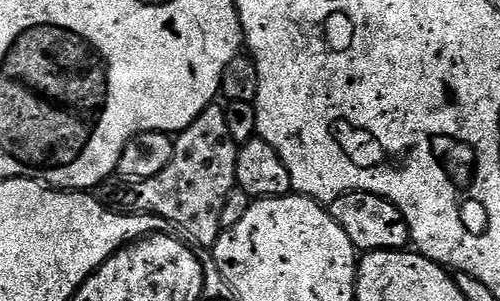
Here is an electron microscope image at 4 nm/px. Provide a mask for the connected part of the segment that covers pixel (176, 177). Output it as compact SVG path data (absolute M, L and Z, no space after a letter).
M219 102L210 104L188 128L184 128L174 137L174 142L175 149L169 166L165 166L165 170L161 170L161 174L153 178L132 183L128 187L131 189L124 194L123 200L127 204L132 204L136 208L134 209L136 213L152 212L153 215L160 216L161 219L168 220L171 224L176 224L180 228L178 231L188 241L198 245L200 249L214 249L219 233L223 231L221 210L225 206L225 198L229 198L229 194L237 187L235 175L237 174L239 145L233 142L229 134L229 126L225 122L224 105Z

